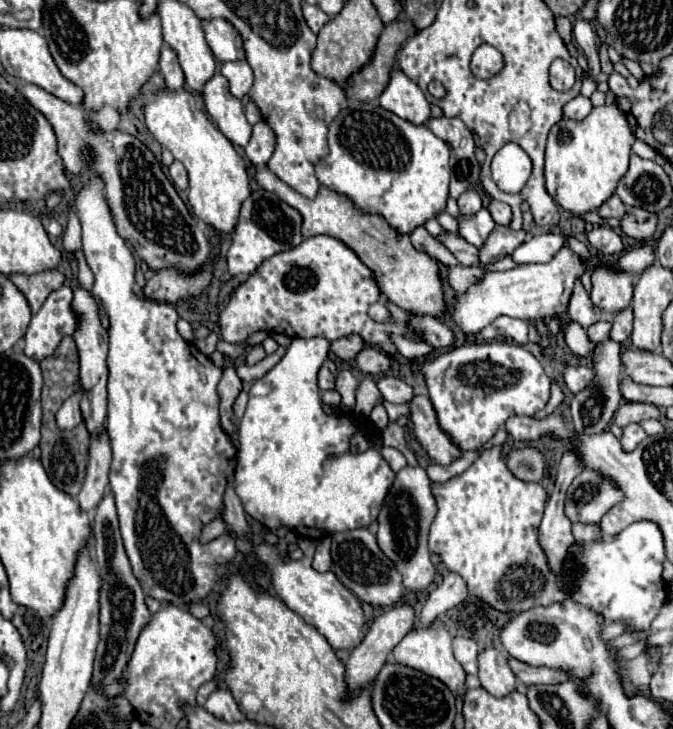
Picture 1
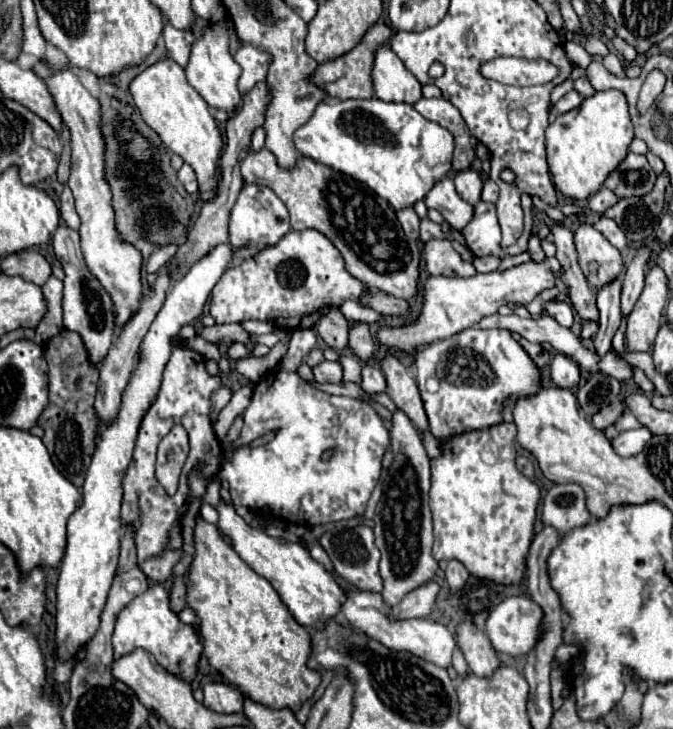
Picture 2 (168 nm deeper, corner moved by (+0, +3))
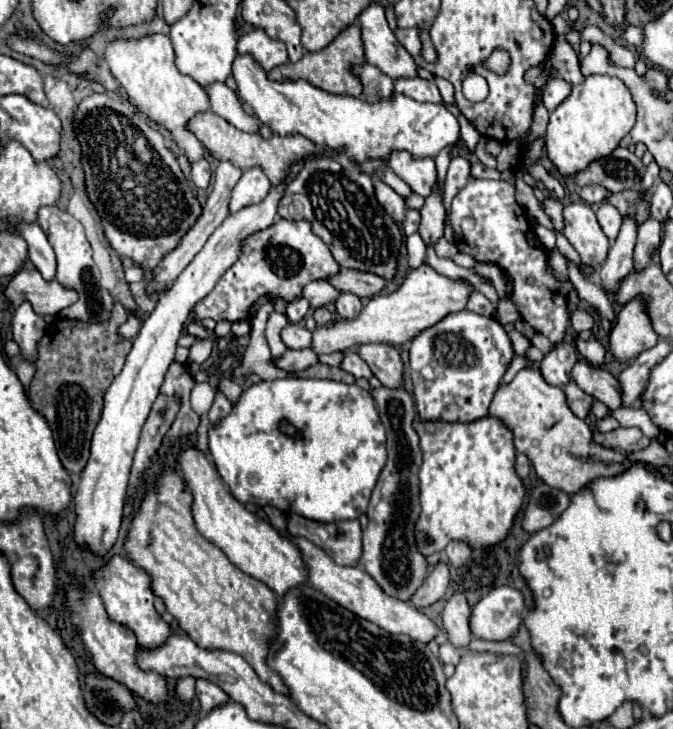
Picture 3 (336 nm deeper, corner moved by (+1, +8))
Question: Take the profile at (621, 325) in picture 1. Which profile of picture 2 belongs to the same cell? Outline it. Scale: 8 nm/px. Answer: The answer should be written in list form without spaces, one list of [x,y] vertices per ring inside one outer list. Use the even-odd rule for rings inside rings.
[[[639,247],[633,261],[629,263],[625,277],[623,277],[623,293],[621,293],[621,311],[623,315],[629,315],[633,309],[635,301],[639,299],[643,285],[645,285],[645,273],[649,269],[649,259],[651,259],[651,249],[649,247]]]

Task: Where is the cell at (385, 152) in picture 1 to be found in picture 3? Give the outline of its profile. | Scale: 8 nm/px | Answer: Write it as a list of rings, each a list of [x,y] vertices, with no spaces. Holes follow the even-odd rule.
[[[236,56],[232,72],[238,82],[238,96],[242,98],[242,102],[250,104],[250,108],[254,110],[254,114],[260,118],[262,124],[268,124],[280,136],[300,134],[300,136],[312,140],[318,148],[326,148],[330,152],[344,156],[348,162],[364,164],[368,160],[380,160],[380,162],[388,164],[390,154],[396,150],[406,150],[412,158],[436,158],[440,154],[440,150],[444,150],[448,146],[456,146],[460,140],[458,120],[442,104],[430,104],[430,102],[422,104],[422,102],[416,102],[402,94],[392,94],[386,100],[370,104],[364,98],[324,92],[324,90],[308,84],[306,80],[272,82],[266,78],[266,72],[250,56]]]

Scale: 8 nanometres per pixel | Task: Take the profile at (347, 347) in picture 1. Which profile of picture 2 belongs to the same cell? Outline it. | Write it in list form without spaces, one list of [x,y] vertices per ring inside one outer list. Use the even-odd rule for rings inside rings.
[[[325,309],[321,311],[321,317],[317,321],[319,337],[333,349],[341,351],[347,347],[347,337],[349,337],[349,323],[341,315],[339,309]]]

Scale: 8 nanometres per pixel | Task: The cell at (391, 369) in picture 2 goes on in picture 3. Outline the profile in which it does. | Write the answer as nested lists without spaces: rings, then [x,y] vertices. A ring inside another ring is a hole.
[[[364,344],[358,354],[366,360],[372,374],[382,382],[382,386],[400,390],[404,388],[404,364],[394,346],[380,344]]]

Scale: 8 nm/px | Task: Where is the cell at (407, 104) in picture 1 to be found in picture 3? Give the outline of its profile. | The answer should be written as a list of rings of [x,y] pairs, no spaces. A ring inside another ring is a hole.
[[[372,2],[358,20],[362,24],[362,40],[368,64],[376,66],[392,80],[418,76],[416,62],[388,28],[382,6]]]

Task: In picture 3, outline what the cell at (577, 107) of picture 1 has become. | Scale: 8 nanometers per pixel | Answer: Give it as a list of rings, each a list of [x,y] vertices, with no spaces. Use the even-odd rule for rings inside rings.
[[[562,78],[550,80],[550,82],[548,82],[548,88],[546,88],[544,94],[542,94],[544,106],[546,106],[548,110],[554,110],[558,104],[562,104],[562,102],[570,96],[570,90],[572,90],[572,86],[570,86],[566,80],[562,80]]]

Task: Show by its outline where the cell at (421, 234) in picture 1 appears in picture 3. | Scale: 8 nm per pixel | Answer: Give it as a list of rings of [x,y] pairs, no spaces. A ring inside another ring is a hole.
[[[374,180],[374,188],[376,188],[376,198],[378,202],[384,206],[384,210],[398,222],[404,224],[404,216],[406,216],[406,202],[402,196],[398,196],[388,184],[384,184],[382,180]]]

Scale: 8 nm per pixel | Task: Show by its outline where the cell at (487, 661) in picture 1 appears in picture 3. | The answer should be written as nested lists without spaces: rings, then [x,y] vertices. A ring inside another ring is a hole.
[[[454,594],[442,612],[444,630],[448,634],[448,640],[462,650],[468,650],[468,644],[472,642],[472,630],[470,630],[470,606],[464,598],[464,594]]]

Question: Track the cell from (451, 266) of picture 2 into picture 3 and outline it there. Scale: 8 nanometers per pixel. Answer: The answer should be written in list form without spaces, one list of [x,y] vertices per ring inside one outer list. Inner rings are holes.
[[[434,186],[432,196],[426,198],[426,204],[420,210],[420,214],[422,214],[422,222],[420,222],[418,234],[422,236],[426,246],[436,246],[436,242],[444,236],[444,220],[446,220],[442,196],[438,194],[436,186]]]

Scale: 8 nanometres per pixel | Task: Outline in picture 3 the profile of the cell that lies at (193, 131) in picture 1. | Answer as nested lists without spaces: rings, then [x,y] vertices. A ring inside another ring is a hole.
[[[152,34],[142,40],[116,40],[106,48],[106,62],[110,66],[112,76],[126,90],[130,102],[134,102],[138,110],[148,114],[152,122],[164,126],[190,162],[204,158],[202,142],[194,136],[192,130],[188,130],[186,124],[198,112],[210,110],[210,100],[200,84],[178,72],[174,64],[172,42],[168,40],[168,36]]]

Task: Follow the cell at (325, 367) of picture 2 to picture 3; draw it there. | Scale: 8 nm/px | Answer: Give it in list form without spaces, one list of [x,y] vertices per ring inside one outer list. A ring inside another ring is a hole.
[[[304,348],[304,350],[286,350],[286,354],[282,358],[276,360],[276,366],[288,372],[300,372],[306,370],[310,366],[318,364],[318,354],[312,352],[312,348]]]

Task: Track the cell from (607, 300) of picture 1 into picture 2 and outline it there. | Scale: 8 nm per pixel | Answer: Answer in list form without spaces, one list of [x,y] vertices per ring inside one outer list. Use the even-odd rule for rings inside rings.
[[[579,223],[575,229],[575,249],[579,267],[595,289],[603,287],[623,273],[619,251],[591,223]]]

